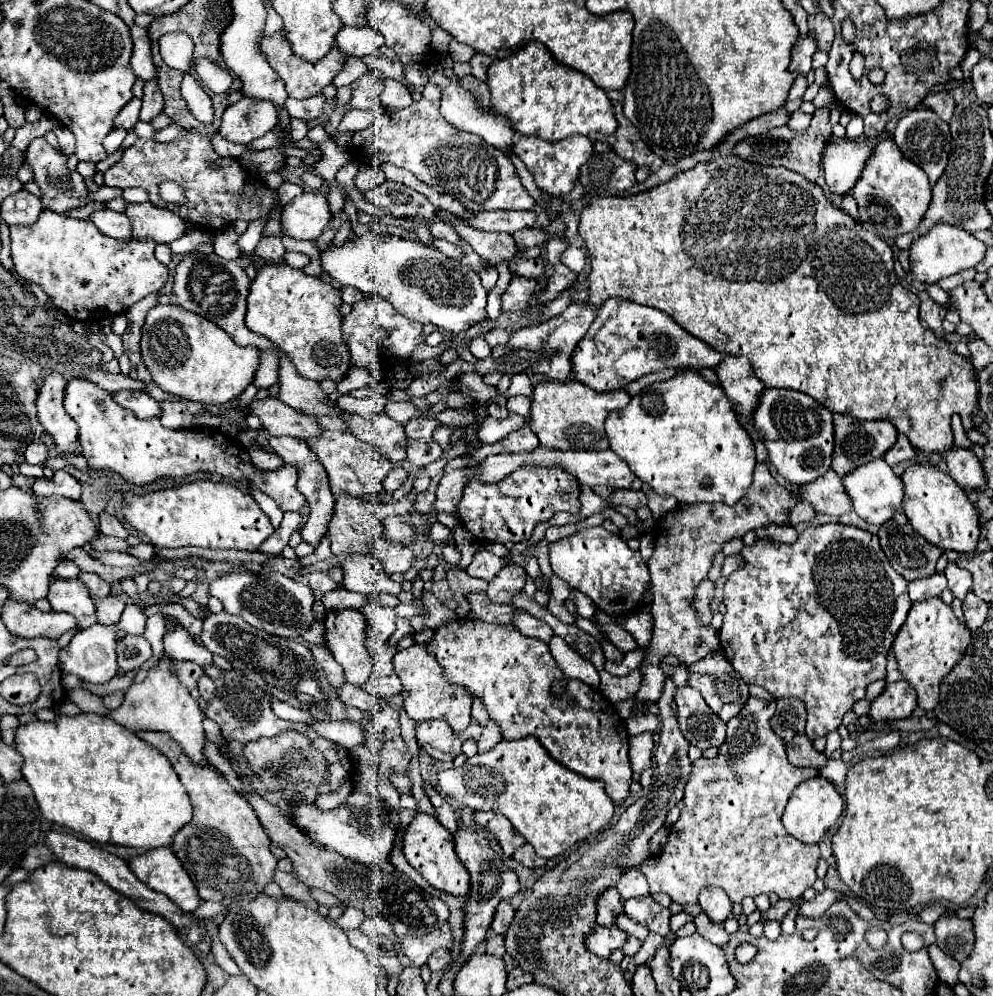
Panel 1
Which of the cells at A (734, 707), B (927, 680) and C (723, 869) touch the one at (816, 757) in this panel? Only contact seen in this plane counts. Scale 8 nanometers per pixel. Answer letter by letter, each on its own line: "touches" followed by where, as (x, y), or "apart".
A: apart
B: apart
C: touches (797, 765)

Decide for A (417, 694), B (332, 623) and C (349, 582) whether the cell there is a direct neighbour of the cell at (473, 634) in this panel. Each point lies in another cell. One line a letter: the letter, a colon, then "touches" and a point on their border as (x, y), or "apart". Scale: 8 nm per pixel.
A: touches (444, 675)
B: apart
C: apart

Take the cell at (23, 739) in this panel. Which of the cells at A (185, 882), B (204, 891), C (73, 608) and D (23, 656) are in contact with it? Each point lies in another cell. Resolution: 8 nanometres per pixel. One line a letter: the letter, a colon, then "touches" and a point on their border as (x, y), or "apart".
A: touches (157, 847)
B: touches (176, 775)
C: apart
D: apart

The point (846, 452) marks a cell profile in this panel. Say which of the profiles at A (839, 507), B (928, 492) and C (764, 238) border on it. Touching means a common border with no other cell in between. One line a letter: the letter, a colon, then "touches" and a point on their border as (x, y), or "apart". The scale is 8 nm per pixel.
A: touches (835, 472)
B: apart
C: touches (868, 419)

